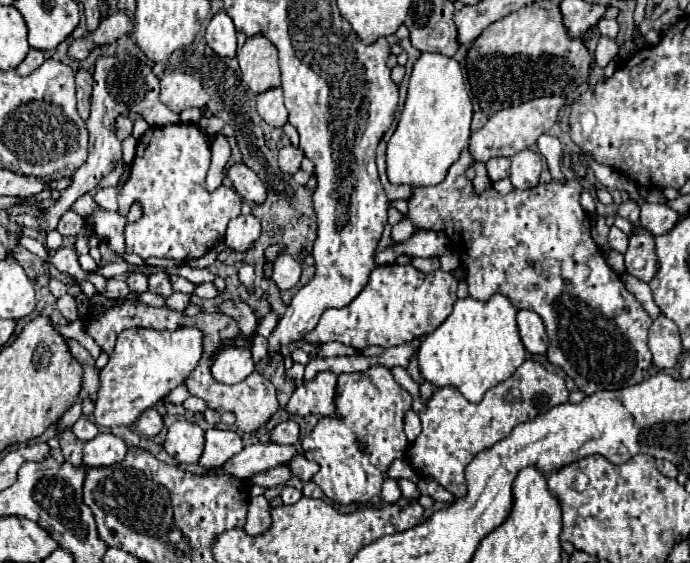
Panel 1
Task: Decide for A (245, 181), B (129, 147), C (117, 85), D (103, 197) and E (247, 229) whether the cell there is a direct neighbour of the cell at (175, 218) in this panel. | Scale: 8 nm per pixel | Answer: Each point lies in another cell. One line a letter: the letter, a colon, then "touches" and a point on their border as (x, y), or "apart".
A: touches (238, 192)
B: touches (135, 153)
C: touches (165, 125)
D: touches (121, 187)
E: touches (227, 225)

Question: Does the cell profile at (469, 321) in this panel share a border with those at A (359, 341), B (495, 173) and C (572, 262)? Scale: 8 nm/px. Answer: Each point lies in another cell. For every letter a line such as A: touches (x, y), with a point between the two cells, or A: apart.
A: touches (441, 323)
B: apart
C: touches (491, 295)

